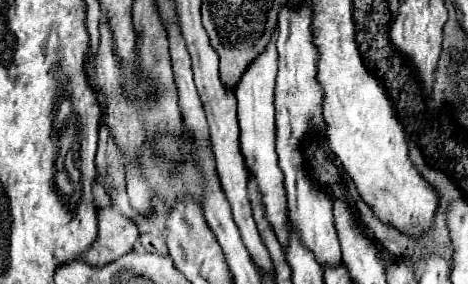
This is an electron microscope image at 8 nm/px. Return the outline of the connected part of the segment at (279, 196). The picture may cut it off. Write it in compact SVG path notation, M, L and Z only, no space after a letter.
M273 31L265 51L259 53L239 77L235 95L237 95L237 105L239 105L237 111L239 111L239 129L241 129L241 153L257 177L259 191L263 195L263 203L267 211L267 219L273 223L279 243L283 245L281 233L283 233L283 219L287 219L287 211L285 211L287 195L283 187L283 173L279 171L277 153L275 153L275 105L273 105L275 77L277 77L277 49L275 49L275 31Z

